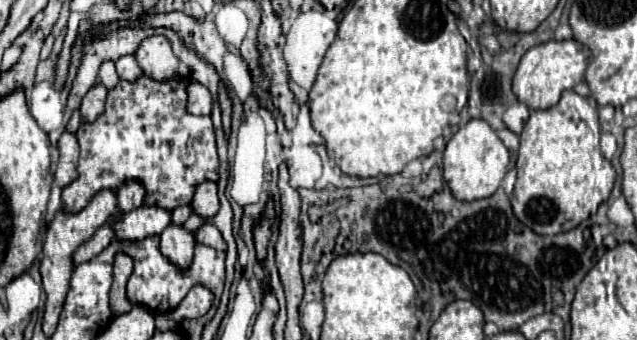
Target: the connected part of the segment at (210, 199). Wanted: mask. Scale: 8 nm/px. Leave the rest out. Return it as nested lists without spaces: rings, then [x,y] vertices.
[[[213,181],[201,183],[195,189],[195,195],[193,195],[193,201],[191,201],[191,209],[193,209],[193,213],[203,217],[205,221],[215,217],[215,213],[219,211],[219,201],[217,201],[217,185]]]

